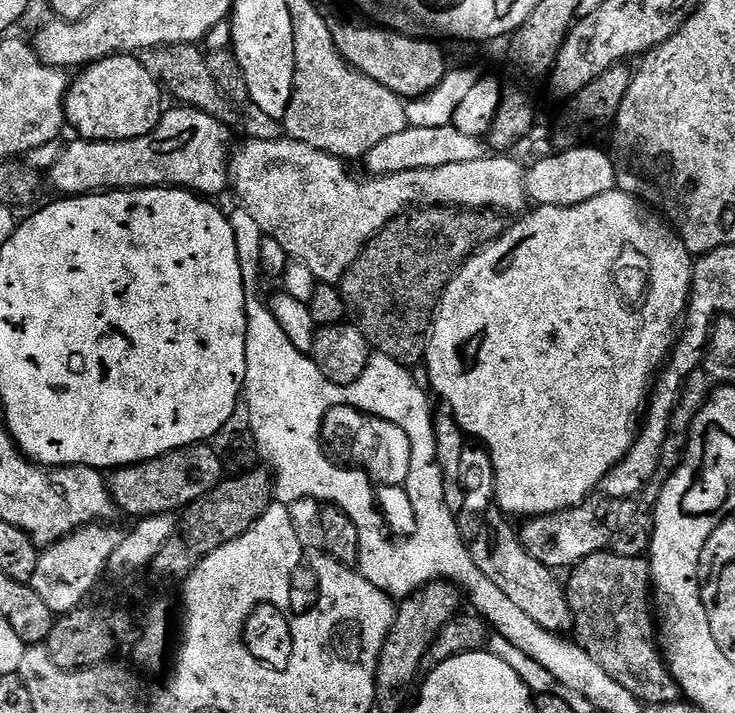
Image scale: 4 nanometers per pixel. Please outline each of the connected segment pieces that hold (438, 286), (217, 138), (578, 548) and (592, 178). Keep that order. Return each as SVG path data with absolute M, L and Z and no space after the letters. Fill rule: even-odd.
M421 206L413 207L411 210L405 210L400 216L395 216L389 224L371 240L362 250L362 254L358 254L358 258L354 262L354 266L350 266L350 270L346 272L338 285L342 298L348 307L348 315L351 323L355 324L360 333L368 339L369 345L379 355L389 356L394 358L394 362L398 362L401 368L409 370L415 369L415 364L418 366L424 364L424 355L428 349L428 334L432 327L433 319L436 315L436 309L440 302L440 297L444 295L448 288L448 283L455 278L456 273L460 271L460 267L475 256L481 248L488 247L495 240L499 240L510 227L510 220L503 211L500 210L485 210L483 208L457 208L455 206L441 206L438 208L423 208Z
M172 106L172 107L176 107L176 108L170 109L169 112L167 109L167 111L165 111L163 115L161 115L160 117L160 125L157 126L156 129L153 130L153 132L151 132L150 134L146 134L142 138L134 138L133 140L82 140L79 138L73 139L74 141L73 144L66 145L65 148L61 150L60 157L58 157L57 160L54 161L52 164L52 184L54 187L57 188L58 191L60 191L57 193L63 194L65 197L71 198L73 196L90 196L97 192L114 192L117 190L127 190L130 188L159 188L161 186L171 186L173 188L187 188L189 192L195 192L205 198L216 198L216 195L218 195L219 192L222 191L223 188L227 186L227 184L228 187L230 184L230 148L228 152L228 132L226 129L224 129L227 127L225 127L225 125L221 123L221 121L214 119L214 117L212 117L210 114L206 114L205 112L200 112L196 108L190 108L187 106Z
M591 503L579 504L577 508L567 508L561 512L551 512L545 516L533 516L519 525L520 541L522 546L542 566L553 570L571 570L585 562L591 561L603 548L610 544L610 532L604 528L596 528L596 512L591 508ZM592 556L592 557L591 557Z
M590 145L561 149L554 153L556 155L538 161L532 168L530 166L524 182L529 199L541 207L565 208L615 191L617 172L611 155L605 149L602 151Z

